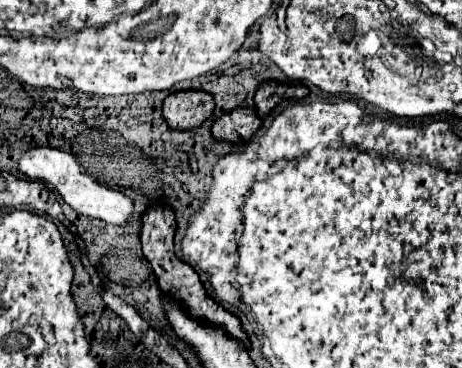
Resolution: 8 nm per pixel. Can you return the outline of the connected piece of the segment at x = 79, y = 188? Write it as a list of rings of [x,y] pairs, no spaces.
[[[33,148],[19,160],[19,170],[31,180],[39,180],[39,182],[47,182],[47,184],[55,186],[57,192],[61,194],[63,202],[69,204],[77,214],[85,214],[85,216],[91,216],[91,218],[97,218],[97,220],[103,220],[103,222],[115,224],[115,226],[129,224],[135,214],[135,202],[129,196],[125,196],[121,190],[107,188],[107,186],[95,182],[95,178],[83,174],[79,170],[75,156],[67,154],[63,150]]]

